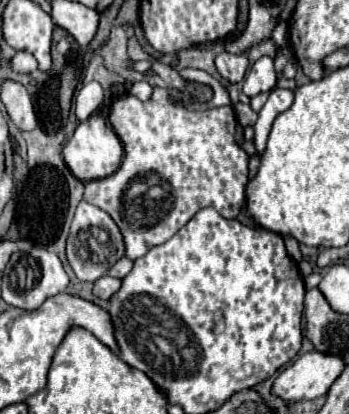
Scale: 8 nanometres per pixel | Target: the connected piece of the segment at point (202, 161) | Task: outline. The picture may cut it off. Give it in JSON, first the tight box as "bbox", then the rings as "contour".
{"bbox":[84,87,248,261],"contour":[[[152,87],[152,97],[148,101],[140,101],[134,95],[124,95],[110,105],[106,121],[116,131],[118,139],[124,145],[122,167],[110,177],[86,181],[84,201],[104,209],[114,219],[124,237],[126,257],[132,261],[146,255],[150,247],[168,241],[200,209],[214,207],[222,217],[236,219],[246,201],[244,191],[248,183],[248,155],[234,139],[236,133],[234,109],[228,105],[196,111],[186,107],[192,103],[196,103],[196,99],[178,89]]]}

